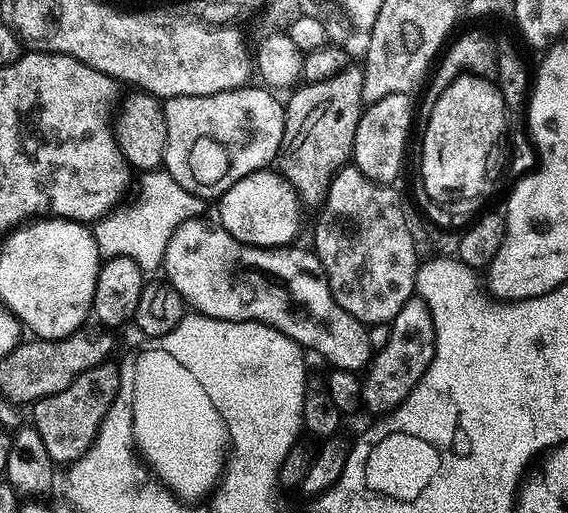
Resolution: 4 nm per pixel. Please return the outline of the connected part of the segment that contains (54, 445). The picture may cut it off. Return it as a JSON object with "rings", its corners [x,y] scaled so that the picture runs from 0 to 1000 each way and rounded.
{"rings":[[[183,710],[136,733],[136,741],[129,741],[129,749],[114,756],[114,764],[79,772],[53,793],[53,821],[72,850],[79,881],[86,881],[92,901],[127,904],[144,893],[153,875],[167,864],[167,852],[174,848],[178,827],[201,788],[208,762],[208,719],[201,712],[195,715],[195,710]]]}

